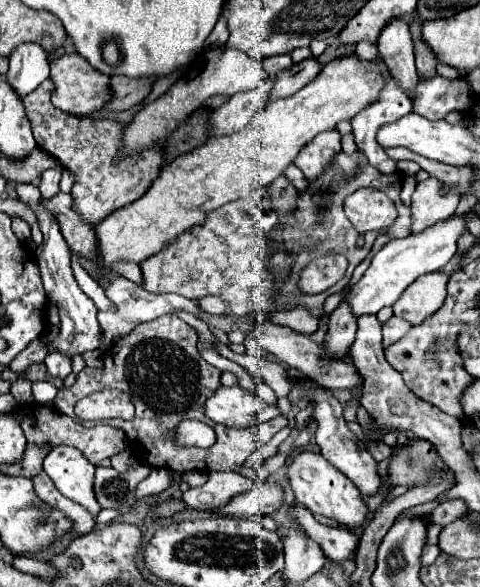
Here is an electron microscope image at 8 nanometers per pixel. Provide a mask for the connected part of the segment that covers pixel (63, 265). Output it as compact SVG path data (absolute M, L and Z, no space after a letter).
M18 185L18 195L24 203L32 205L32 209L36 211L38 215L38 221L40 221L40 229L44 233L44 243L38 247L36 251L36 261L38 261L38 269L40 269L40 277L44 281L44 289L46 289L46 295L48 295L48 301L54 303L60 311L60 335L54 339L54 345L60 353L68 355L70 359L78 353L84 353L84 351L92 351L92 349L100 349L100 327L98 327L98 321L96 321L96 305L94 301L80 289L80 285L76 283L74 279L74 273L72 273L72 265L70 265L70 249L58 229L58 223L56 219L38 205L40 201L40 191L38 187L34 185Z

